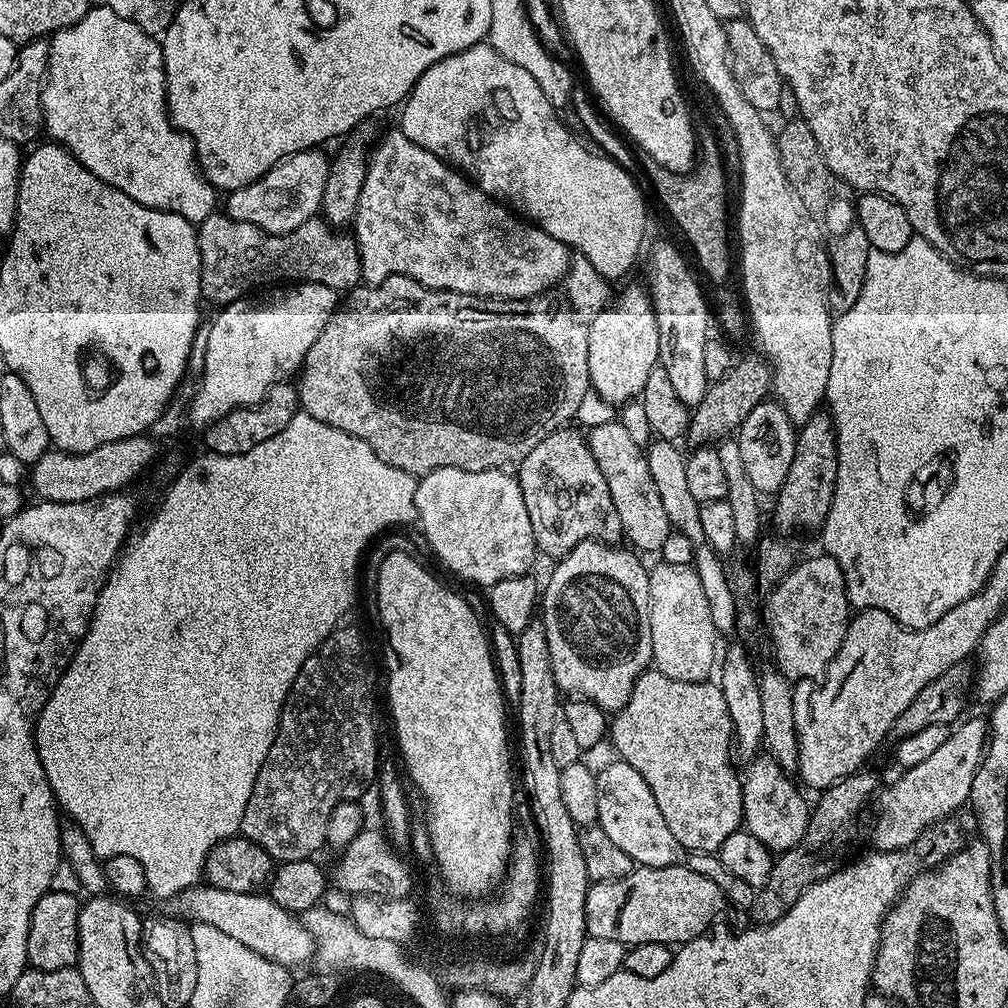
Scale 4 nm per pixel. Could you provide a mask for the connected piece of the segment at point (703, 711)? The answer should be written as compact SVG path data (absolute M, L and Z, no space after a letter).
M655 670L644 671L638 678L634 690L630 696L630 702L625 708L621 708L610 720L610 744L616 747L615 755L619 759L628 762L646 778L646 786L650 786L650 794L654 794L654 802L658 802L658 810L662 818L666 818L666 826L670 826L670 834L680 843L681 849L688 852L714 852L719 853L722 842L730 838L730 834L741 831L744 823L744 786L741 773L736 773L736 768L732 765L734 761L734 737L732 735L732 719L730 710L726 706L726 694L722 694L719 683L699 680L698 682L678 682L678 678L666 678L666 674Z

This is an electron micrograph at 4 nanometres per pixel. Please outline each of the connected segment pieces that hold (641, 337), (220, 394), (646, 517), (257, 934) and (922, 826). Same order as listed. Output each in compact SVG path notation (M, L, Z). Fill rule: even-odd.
M632 284L620 292L620 297L613 299L607 308L591 317L588 324L590 342L590 388L613 406L624 406L635 401L640 391L650 378L650 370L660 363L660 343L658 342L658 322L652 309L652 297L643 287Z
M302 284L284 286L273 296L265 300L236 300L232 304L223 305L211 321L210 338L207 343L206 366L204 376L198 381L198 390L187 411L187 419L193 424L207 426L221 420L235 408L251 408L253 404L263 400L274 384L285 383L291 374L299 373L310 346L314 346L314 338L322 334L326 322L338 307L338 293L330 286L321 284Z
M621 422L598 425L587 433L586 439L598 462L598 470L602 470L602 478L606 478L606 486L610 486L614 507L618 509L618 518L622 518L623 539L629 540L627 543L637 553L660 553L662 542L666 542L674 529L670 518L666 518L658 489L654 487L654 478L650 478L645 449L630 438L629 431Z
M199 884L180 892L172 904L173 913L177 917L196 924L214 926L228 937L250 947L258 955L284 967L295 968L294 966L300 966L307 961L309 963L315 955L313 936L305 930L303 923L266 894L227 891L223 886Z
M985 719L967 720L949 733L946 742L936 753L900 774L902 776L892 792L898 810L898 821L894 820L889 828L881 829L882 842L886 842L883 851L901 851L913 847L932 824L945 821L948 818L946 816L971 799L974 775L980 769L987 747L988 724Z

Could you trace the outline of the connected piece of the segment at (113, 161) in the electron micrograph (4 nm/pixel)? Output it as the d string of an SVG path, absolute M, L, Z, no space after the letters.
M92 6L89 7L86 18L82 18L82 22L74 22L74 26L70 26L61 32L55 32L50 37L48 75L44 78L44 88L41 90L41 96L42 110L44 111L43 131L46 136L48 132L47 139L60 144L63 148L67 148L69 154L80 165L86 170L90 170L90 174L102 178L102 182L122 190L122 194L134 198L134 202L142 202L142 206L150 206L154 210L178 214L189 220L193 226L198 226L204 219L217 211L216 196L218 196L218 192L217 189L213 188L212 183L204 178L203 172L200 171L200 166L196 162L194 142L185 132L173 128L172 121L168 119L168 95L164 89L164 49L161 41L148 32L142 31L134 22L122 18L122 14L114 14L114 10L109 8Z

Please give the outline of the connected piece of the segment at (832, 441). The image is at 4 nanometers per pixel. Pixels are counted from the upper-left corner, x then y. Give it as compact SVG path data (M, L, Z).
M827 411L815 412L804 424L799 425L796 434L794 462L790 462L790 474L775 493L776 509L772 516L784 532L812 532L823 529L828 511L834 498L838 482L838 446L836 427Z

